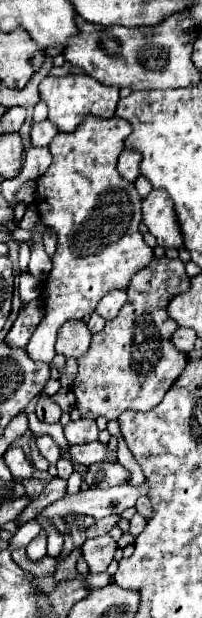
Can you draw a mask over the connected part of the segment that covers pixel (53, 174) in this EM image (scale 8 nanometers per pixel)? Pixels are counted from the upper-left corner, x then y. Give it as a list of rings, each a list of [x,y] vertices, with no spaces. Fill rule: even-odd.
[[[86,117],[74,133],[58,133],[48,145],[54,161],[36,183],[36,209],[42,223],[48,229],[56,231],[58,247],[52,257],[54,267],[44,281],[44,319],[40,321],[30,343],[26,345],[26,351],[34,361],[52,363],[56,355],[54,343],[58,329],[70,319],[88,319],[94,313],[96,303],[106,293],[114,289],[128,289],[130,279],[154,259],[154,251],[144,243],[142,233],[138,231],[142,199],[134,183],[122,179],[122,175],[116,171],[118,155],[122,153],[122,145],[128,135],[130,123],[122,121],[120,117]]]

